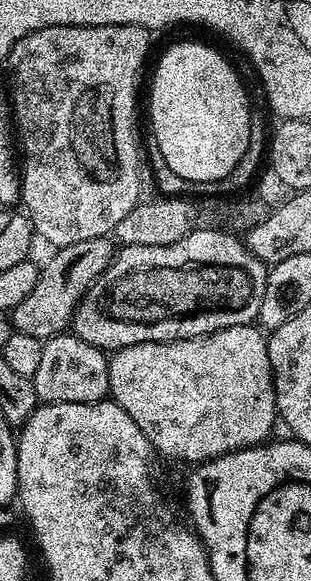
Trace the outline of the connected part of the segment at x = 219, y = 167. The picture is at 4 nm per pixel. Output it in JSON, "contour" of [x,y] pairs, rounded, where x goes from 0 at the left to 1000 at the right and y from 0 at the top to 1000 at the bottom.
{"contour":[[[566,74],[518,91],[489,129],[476,191],[489,196],[486,238],[508,243],[534,284],[547,284],[547,291],[601,315],[685,315],[720,308],[765,277],[778,277],[778,263],[791,263],[804,250],[817,200],[797,186],[797,157],[768,126],[688,83],[656,74]]]}

